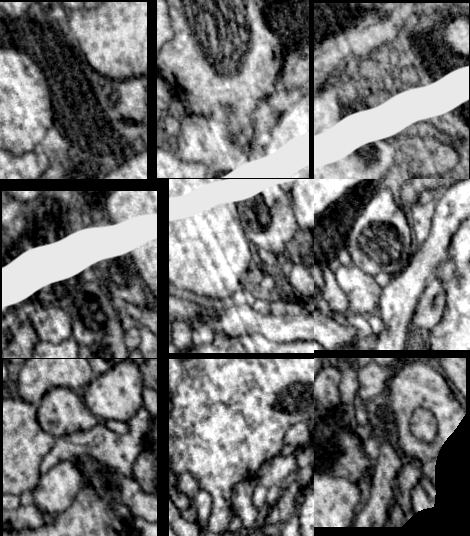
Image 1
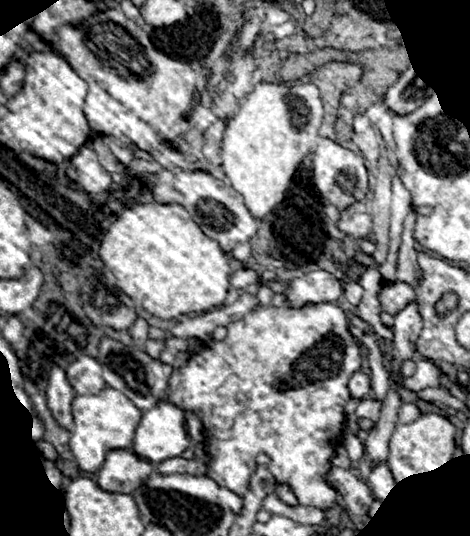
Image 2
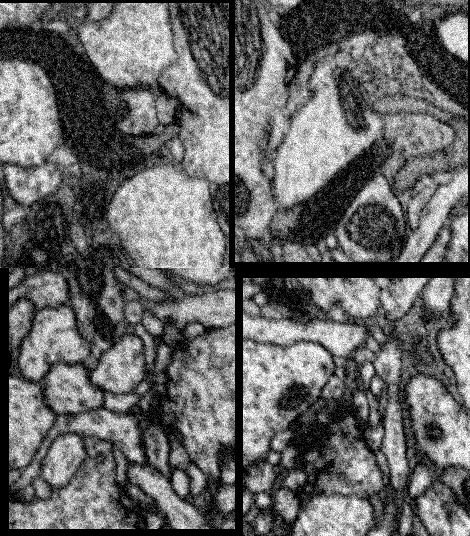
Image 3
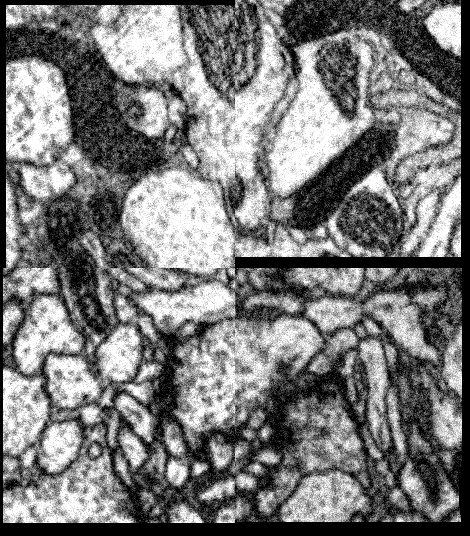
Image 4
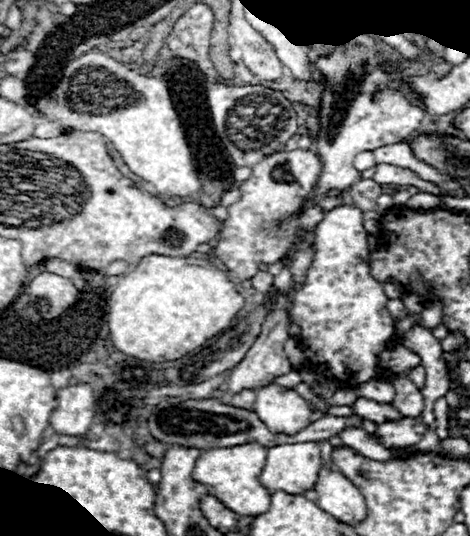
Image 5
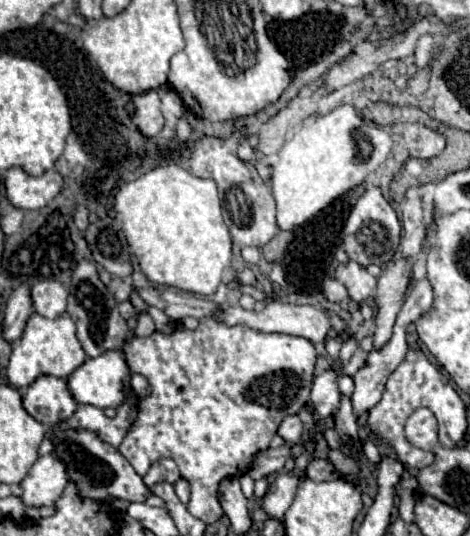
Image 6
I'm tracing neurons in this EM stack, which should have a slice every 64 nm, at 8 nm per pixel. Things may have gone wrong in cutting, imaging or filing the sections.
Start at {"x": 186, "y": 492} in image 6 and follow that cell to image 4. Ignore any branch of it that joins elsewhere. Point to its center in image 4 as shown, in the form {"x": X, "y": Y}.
{"x": 199, "y": 468}

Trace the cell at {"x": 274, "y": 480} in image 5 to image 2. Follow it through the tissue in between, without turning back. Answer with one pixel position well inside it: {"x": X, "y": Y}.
{"x": 123, "y": 472}

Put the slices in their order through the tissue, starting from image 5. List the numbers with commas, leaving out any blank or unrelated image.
5, 4, 3, 1, 6, 2

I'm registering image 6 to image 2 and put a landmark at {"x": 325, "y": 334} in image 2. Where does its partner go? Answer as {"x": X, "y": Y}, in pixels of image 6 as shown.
{"x": 286, "y": 367}

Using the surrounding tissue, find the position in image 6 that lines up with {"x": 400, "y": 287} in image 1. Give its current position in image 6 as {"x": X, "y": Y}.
{"x": 392, "y": 279}

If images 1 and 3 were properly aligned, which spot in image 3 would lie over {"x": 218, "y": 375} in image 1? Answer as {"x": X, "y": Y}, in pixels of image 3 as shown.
{"x": 210, "y": 356}

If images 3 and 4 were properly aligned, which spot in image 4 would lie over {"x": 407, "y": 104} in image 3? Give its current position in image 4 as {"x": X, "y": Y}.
{"x": 401, "y": 99}

